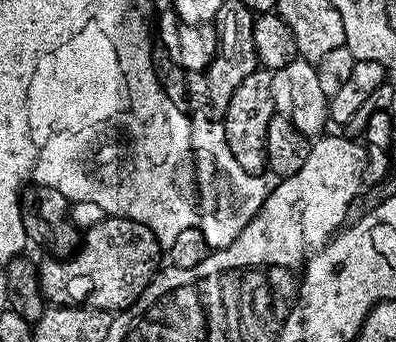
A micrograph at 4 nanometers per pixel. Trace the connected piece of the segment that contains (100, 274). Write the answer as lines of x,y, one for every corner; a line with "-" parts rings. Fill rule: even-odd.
108,216
104,220
100,220
100,224
96,224
92,229
85,231
84,237
81,239
80,245
77,251
70,255
69,258
55,258
53,256
47,257
41,265
38,267
38,275
40,276
40,288
42,289
42,295
45,296
47,303
50,306
85,306
91,302
95,310
108,310
111,312
121,312
127,310
137,300
139,296
144,292
144,288
154,279
154,275
158,273
160,269
160,261
164,258
164,246
163,243
158,241
158,238
152,232
152,228
148,228
144,224
140,224
136,220
131,218
115,218

